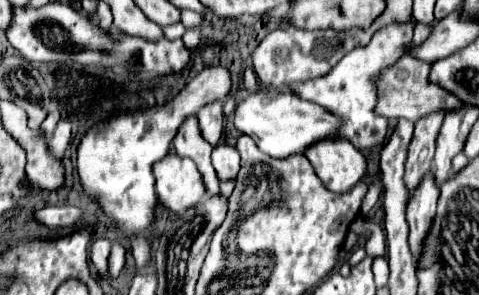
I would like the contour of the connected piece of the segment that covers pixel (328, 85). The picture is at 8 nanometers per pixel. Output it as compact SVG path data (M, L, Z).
M394 24L378 30L366 46L354 48L348 52L330 72L328 76L320 76L308 82L294 82L288 86L290 92L298 94L304 100L312 100L332 114L340 114L344 118L344 126L340 126L340 136L350 140L358 150L370 150L376 144L382 144L388 130L388 120L374 114L376 108L376 78L380 78L382 70L394 66L406 52L412 42L414 24Z

